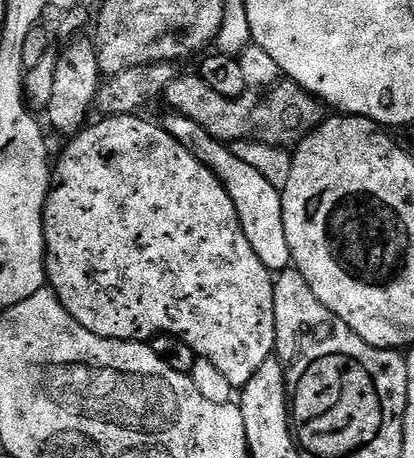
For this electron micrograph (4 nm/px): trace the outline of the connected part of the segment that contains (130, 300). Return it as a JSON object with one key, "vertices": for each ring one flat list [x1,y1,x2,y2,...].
{"vertices":[[109,115,101,118,101,123,93,122,85,126,79,135,67,140,68,148,64,156,54,163,54,182,48,193,44,206,44,244,46,245,46,283,50,290,62,301,66,313,82,325,82,329,90,329,90,333,98,333,98,337,121,339,134,343,148,343,157,335,174,335,186,341,194,353,206,361,210,361,230,381,233,389,243,389,262,369,267,359,273,358,276,349,276,322,274,321,274,282,273,272,258,261,258,253,250,249,250,241,242,233,242,225,238,221,238,213,234,209,234,201,230,201,230,193,214,177,214,173,206,165,202,165,186,148,178,145,174,137,164,130,159,122,147,123,135,115]]}

